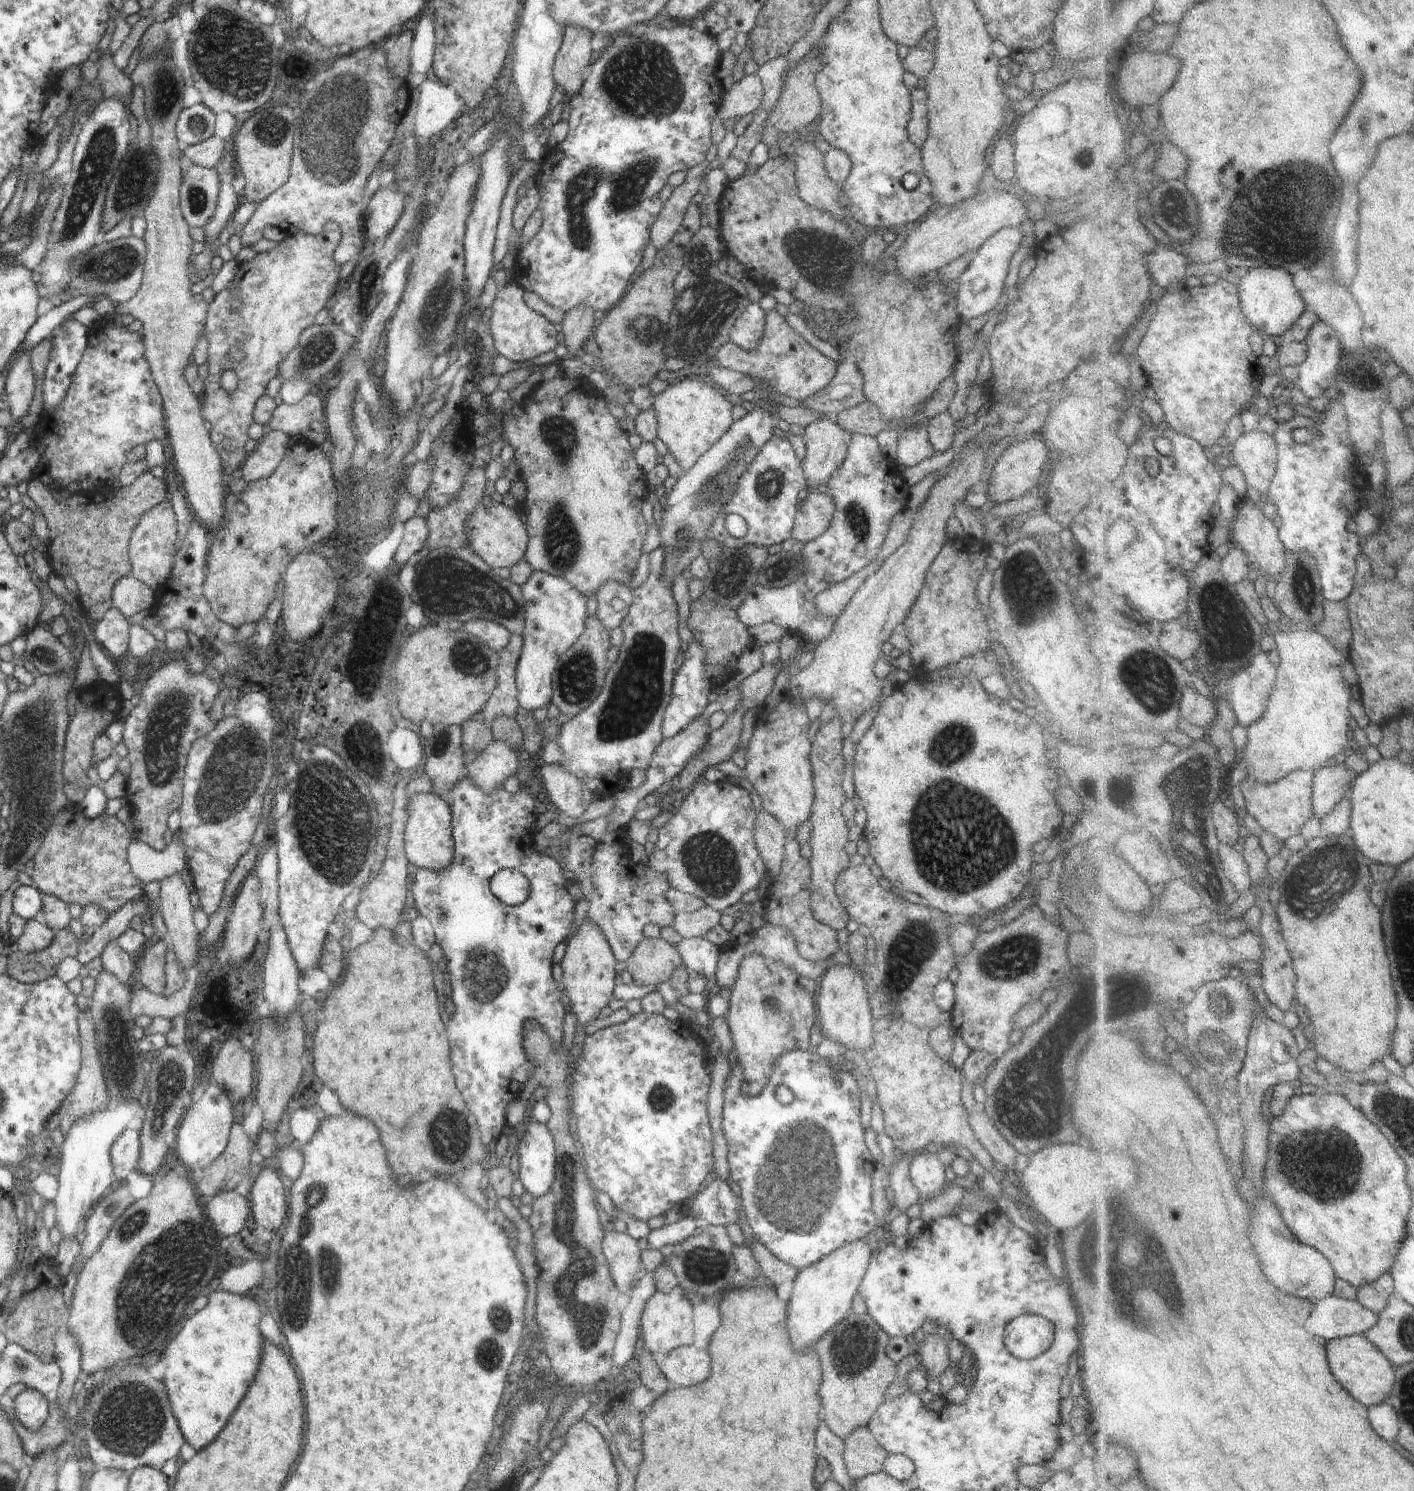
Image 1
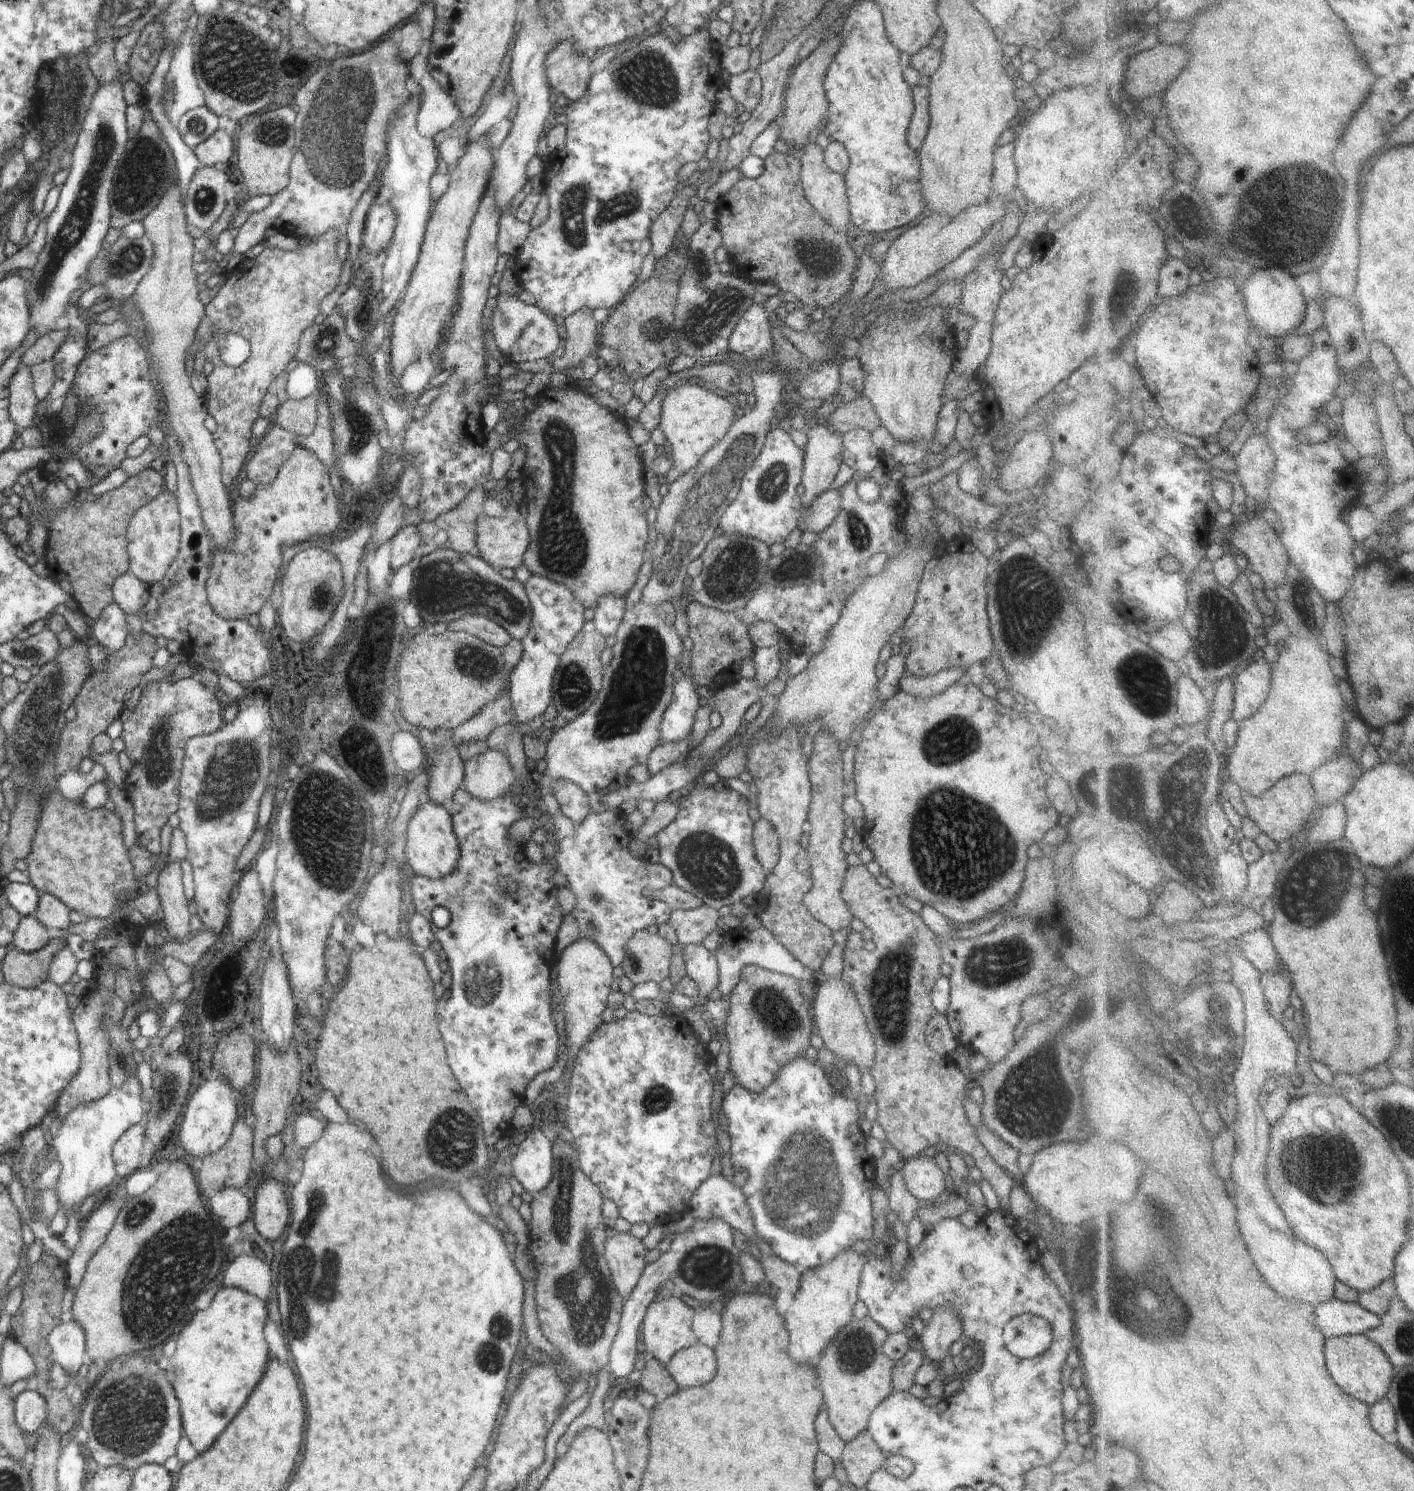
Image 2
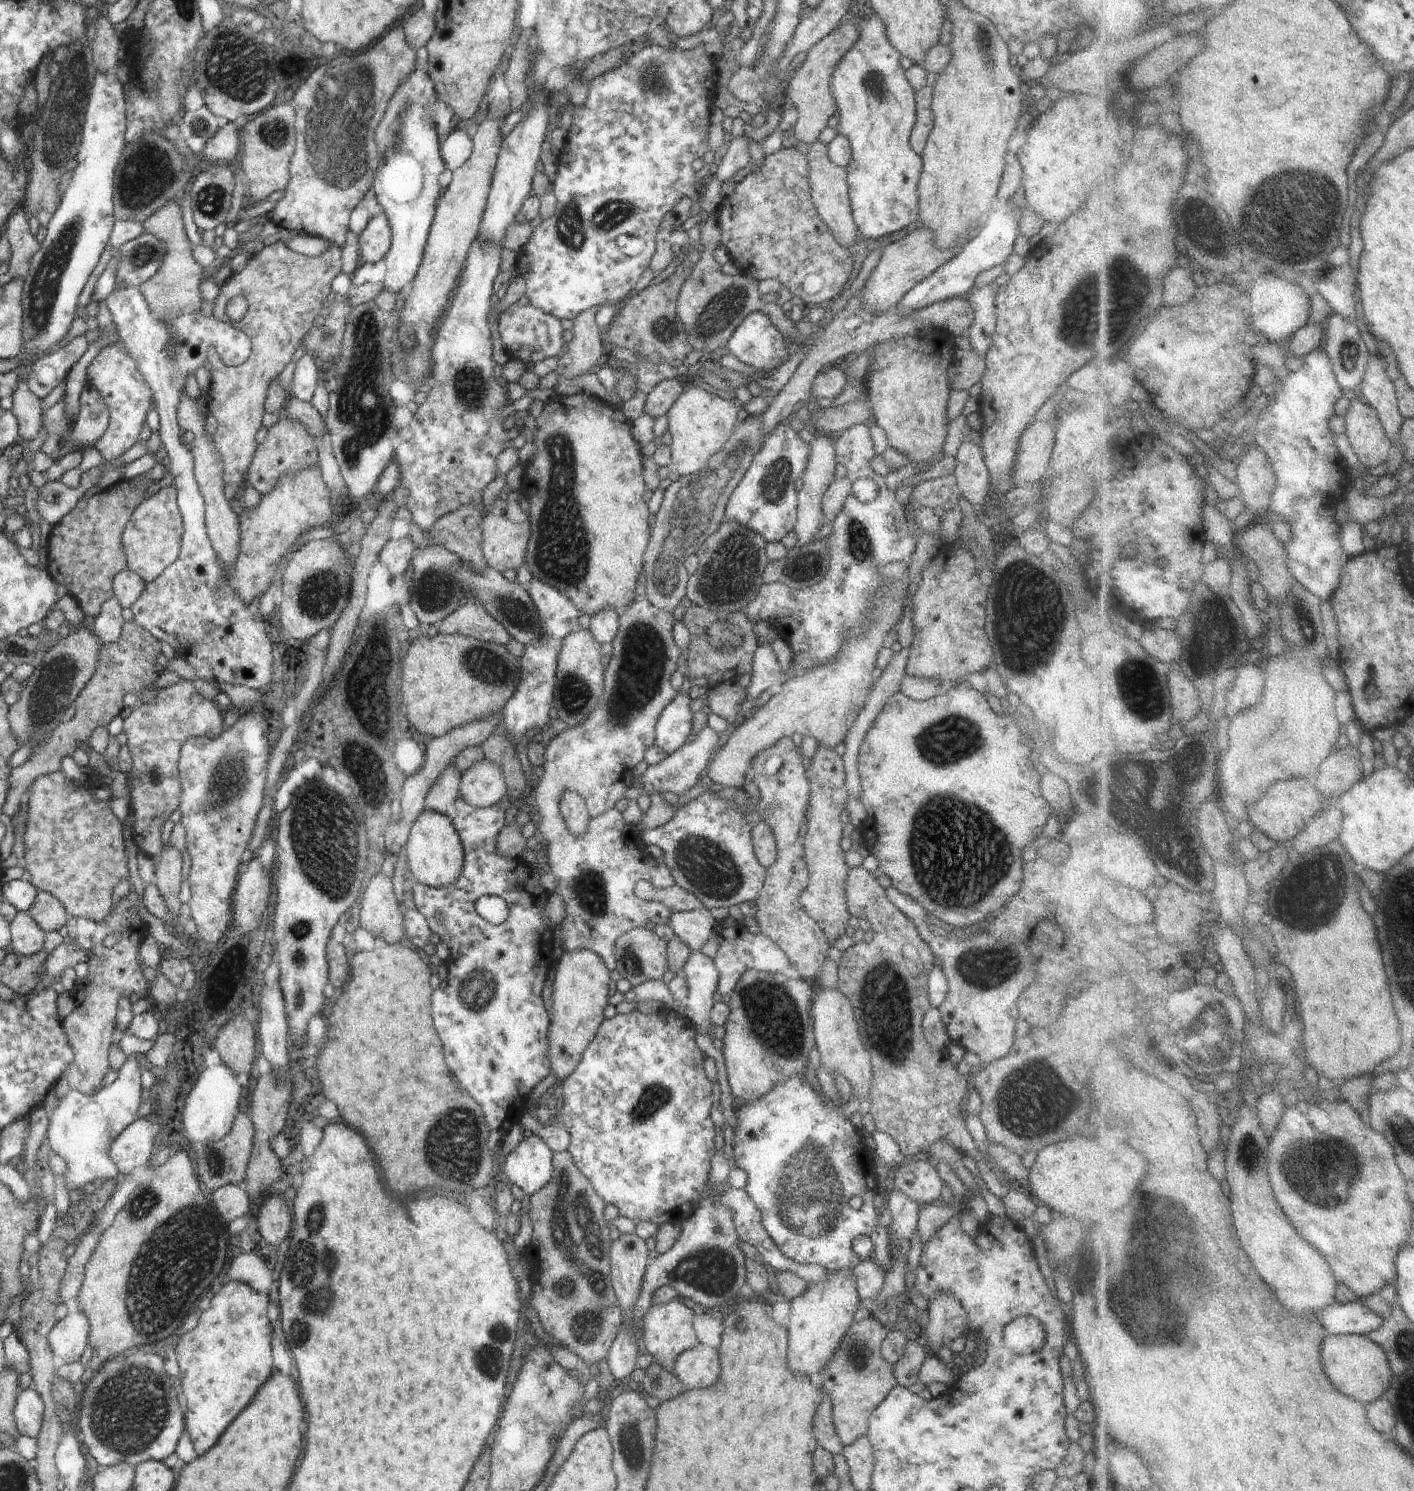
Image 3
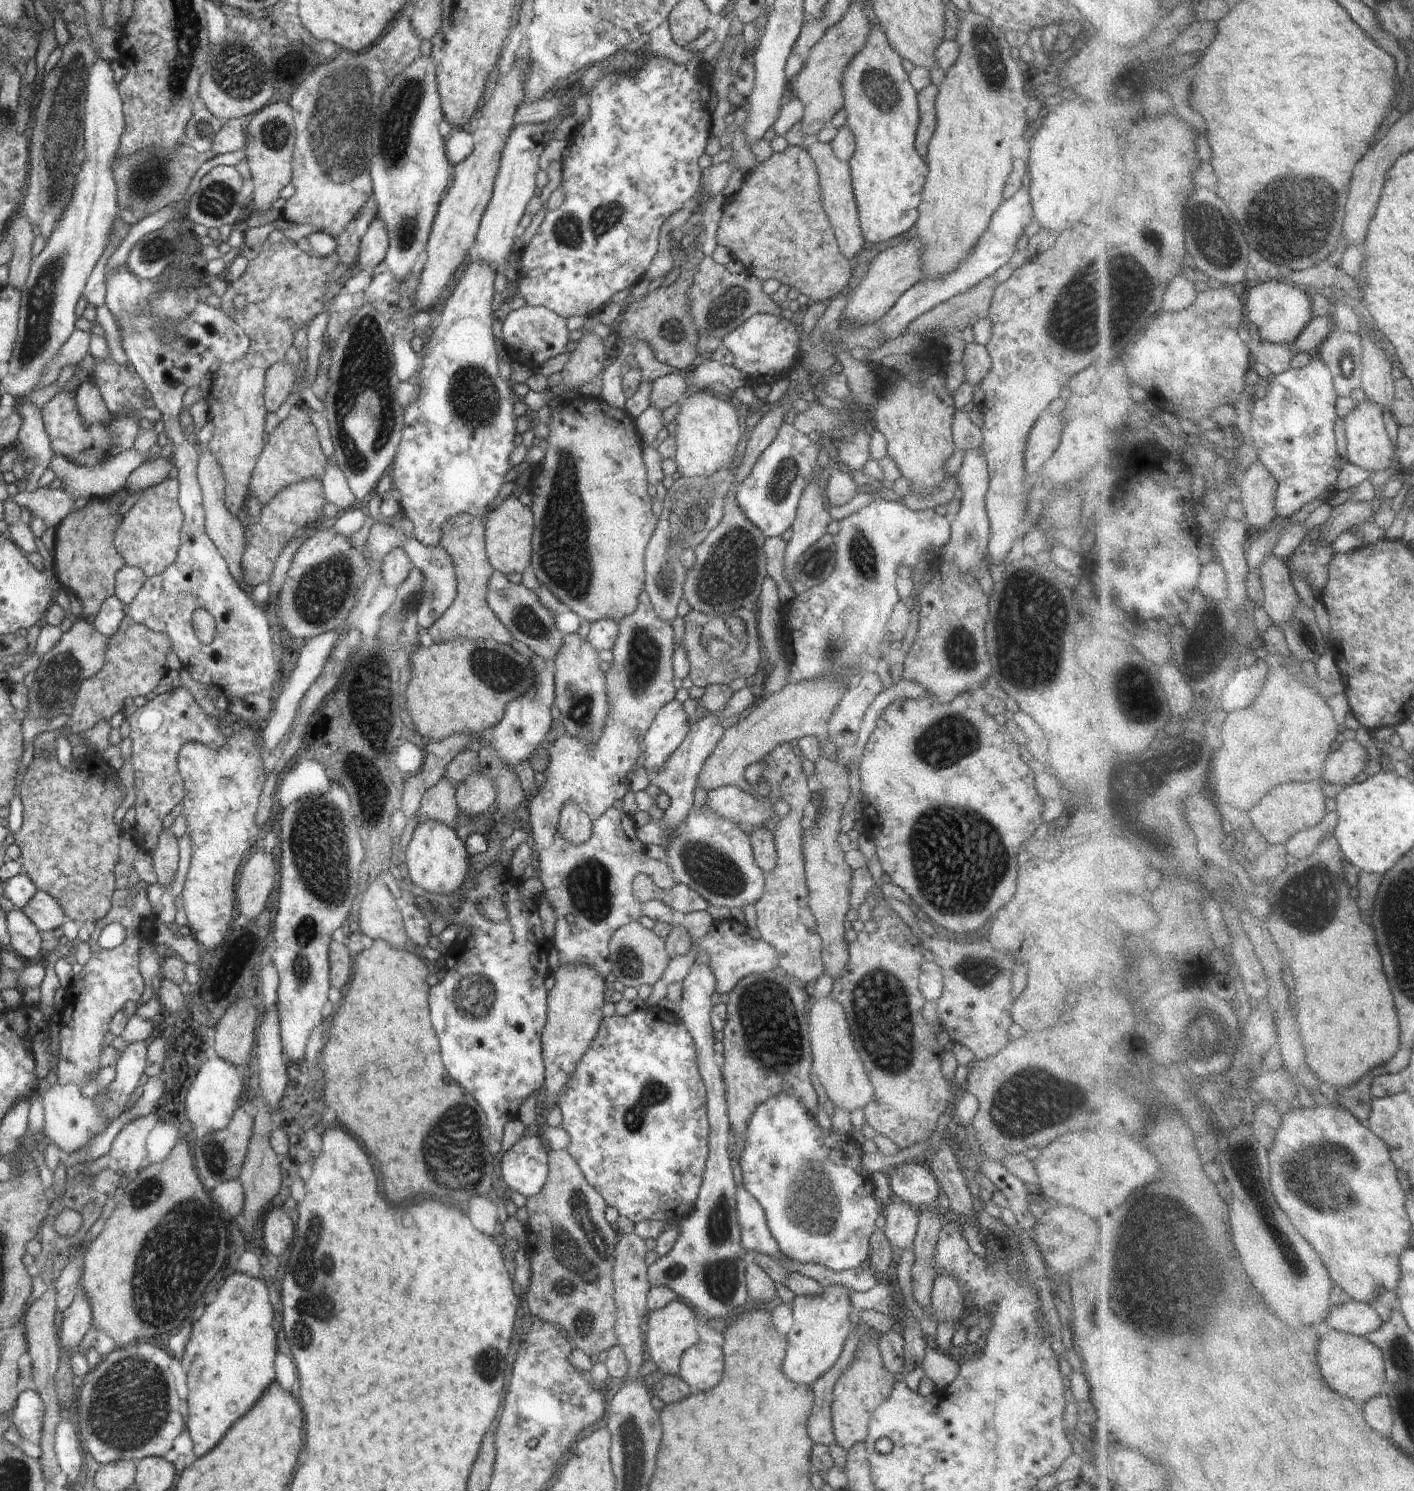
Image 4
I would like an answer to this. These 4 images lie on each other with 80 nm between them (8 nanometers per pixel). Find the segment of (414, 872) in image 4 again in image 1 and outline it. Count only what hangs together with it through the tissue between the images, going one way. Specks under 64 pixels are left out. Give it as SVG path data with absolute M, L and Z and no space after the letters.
M414 793L408 798L408 805L406 806L408 818L405 825L404 833L404 848L406 858L412 864L415 864L420 869L440 870L446 868L452 862L455 842L451 831L451 808L445 796L440 796L436 793Z

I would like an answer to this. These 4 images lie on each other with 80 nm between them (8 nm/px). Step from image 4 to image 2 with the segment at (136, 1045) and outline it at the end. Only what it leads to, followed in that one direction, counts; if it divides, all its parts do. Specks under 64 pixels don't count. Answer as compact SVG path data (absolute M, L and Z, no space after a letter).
M136 1075L127 1077L126 1082L117 1089L112 1089L106 1096L99 1101L80 1103L74 1107L74 1110L66 1115L60 1130L53 1138L52 1146L57 1152L57 1160L61 1164L61 1171L55 1184L55 1193L57 1194L60 1204L64 1207L67 1217L78 1209L77 1214L84 1215L87 1209L95 1200L104 1196L106 1187L114 1182L117 1172L112 1158L114 1143L128 1130L131 1126L138 1125L144 1121L147 1113L147 1104L143 1101L142 1095L145 1094Z

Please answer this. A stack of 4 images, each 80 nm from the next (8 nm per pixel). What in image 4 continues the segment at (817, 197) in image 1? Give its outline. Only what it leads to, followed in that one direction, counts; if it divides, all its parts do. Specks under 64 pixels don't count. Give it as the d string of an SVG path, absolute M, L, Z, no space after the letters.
M816 141L808 147L807 151L817 168L821 188L821 203L833 228L840 252L842 256L846 257L853 264L857 253L860 252L866 240L862 234L857 204L851 185L850 165L834 156L834 151L828 143Z

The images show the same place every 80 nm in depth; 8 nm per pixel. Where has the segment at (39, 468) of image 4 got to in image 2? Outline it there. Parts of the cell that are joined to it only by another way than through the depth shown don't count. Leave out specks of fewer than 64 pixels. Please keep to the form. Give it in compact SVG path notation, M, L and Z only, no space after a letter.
M20 363L7 387L9 390L9 406L7 408L9 418L20 430L34 426L32 420L39 400L33 391L31 367Z

